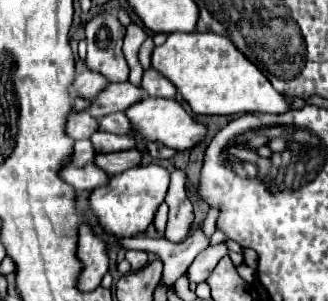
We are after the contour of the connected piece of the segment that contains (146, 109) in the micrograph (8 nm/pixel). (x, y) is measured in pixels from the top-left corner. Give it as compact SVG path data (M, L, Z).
M145 97L143 101L131 105L125 111L131 119L131 123L135 123L135 133L131 133L133 137L139 139L151 139L151 141L161 141L177 151L181 149L191 149L197 143L201 143L207 135L207 125L199 123L191 113L187 113L183 109L183 105L175 99L161 99L161 97Z

